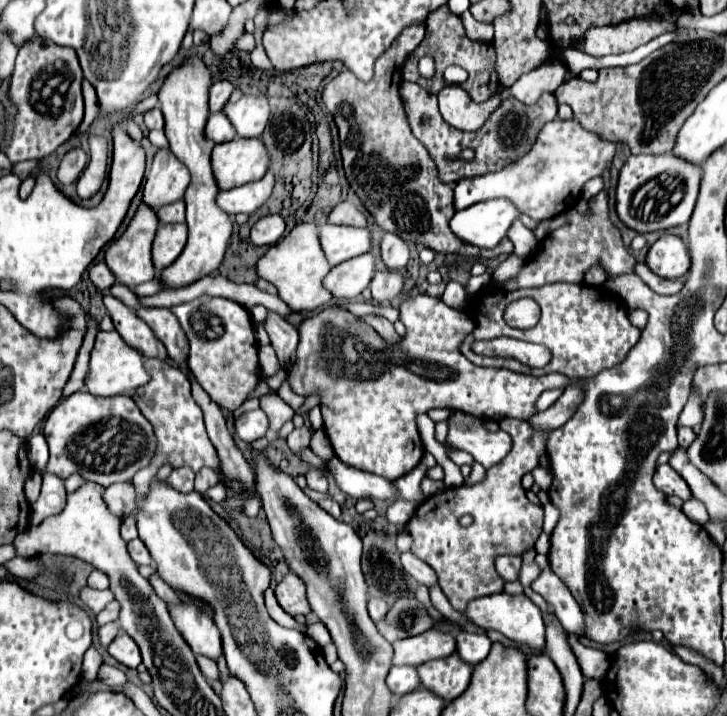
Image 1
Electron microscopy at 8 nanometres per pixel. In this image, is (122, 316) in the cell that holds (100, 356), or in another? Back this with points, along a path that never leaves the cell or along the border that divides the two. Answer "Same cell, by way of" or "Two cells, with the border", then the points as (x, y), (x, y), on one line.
Two cells, with the border (115, 330), (123, 337), (123, 340), (126, 341), (126, 343), (130, 345), (131, 348), (138, 349), (138, 351), (142, 353), (142, 355), (146, 359)

